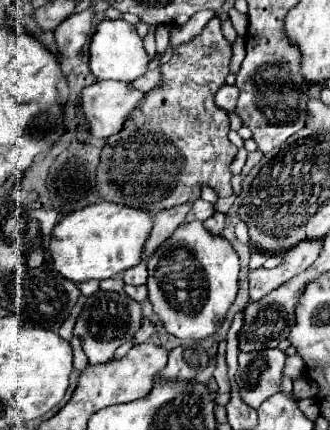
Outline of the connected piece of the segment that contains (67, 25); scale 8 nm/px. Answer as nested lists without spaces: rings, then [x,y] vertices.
[[[86,9],[82,13],[70,15],[54,29],[54,39],[62,57],[76,57],[80,53],[82,45],[92,35],[92,17],[94,13]]]

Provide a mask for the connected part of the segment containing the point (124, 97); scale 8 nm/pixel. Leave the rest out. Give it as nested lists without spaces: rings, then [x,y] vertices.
[[[96,81],[82,89],[80,107],[90,133],[98,139],[106,139],[122,129],[126,117],[134,111],[140,99],[142,93],[132,89],[128,83]]]

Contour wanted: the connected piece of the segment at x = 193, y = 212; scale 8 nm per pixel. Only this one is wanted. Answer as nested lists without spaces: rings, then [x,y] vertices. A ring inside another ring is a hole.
[[[196,199],[192,203],[192,209],[188,211],[188,215],[186,215],[186,219],[184,219],[182,225],[190,223],[190,221],[196,221],[196,219],[198,221],[206,221],[210,215],[214,215],[214,205],[208,203],[208,201],[204,201],[204,199]]]

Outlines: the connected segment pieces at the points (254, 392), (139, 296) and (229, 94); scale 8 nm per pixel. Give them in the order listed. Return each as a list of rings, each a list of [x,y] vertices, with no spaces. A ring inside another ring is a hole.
[[[264,349],[260,353],[240,353],[236,383],[240,399],[258,409],[266,397],[278,393],[282,381],[286,353],[280,349]]]
[[[124,285],[124,291],[128,297],[132,297],[134,301],[146,301],[148,299],[148,290],[146,285],[136,286]]]
[[[222,85],[222,87],[216,91],[216,95],[214,95],[214,103],[216,103],[220,109],[226,109],[228,113],[234,111],[236,99],[238,99],[238,89],[234,89],[232,85]]]

